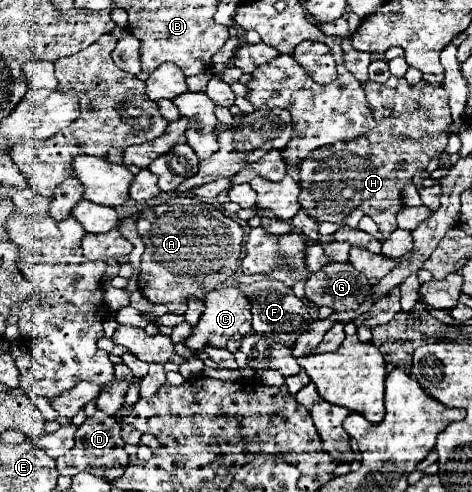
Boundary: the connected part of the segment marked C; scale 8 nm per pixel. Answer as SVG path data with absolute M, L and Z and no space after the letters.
M237 286L229 288L217 288L205 294L205 312L201 314L197 326L193 326L191 336L185 340L185 346L191 350L203 350L207 346L213 348L225 348L229 340L241 340L251 332L251 312L249 312L249 300L237 290Z

